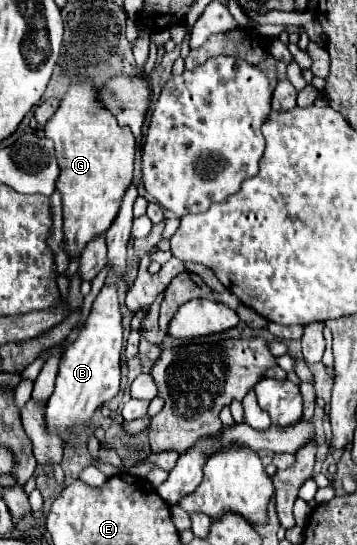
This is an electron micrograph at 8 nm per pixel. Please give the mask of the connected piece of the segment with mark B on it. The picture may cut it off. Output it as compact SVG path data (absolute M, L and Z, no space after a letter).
M104 286L96 296L90 316L84 328L78 332L76 340L68 344L62 352L60 370L56 376L56 388L46 406L46 422L58 436L64 430L80 430L94 410L114 398L120 390L120 352L122 352L122 314L118 302L118 290L114 286Z

